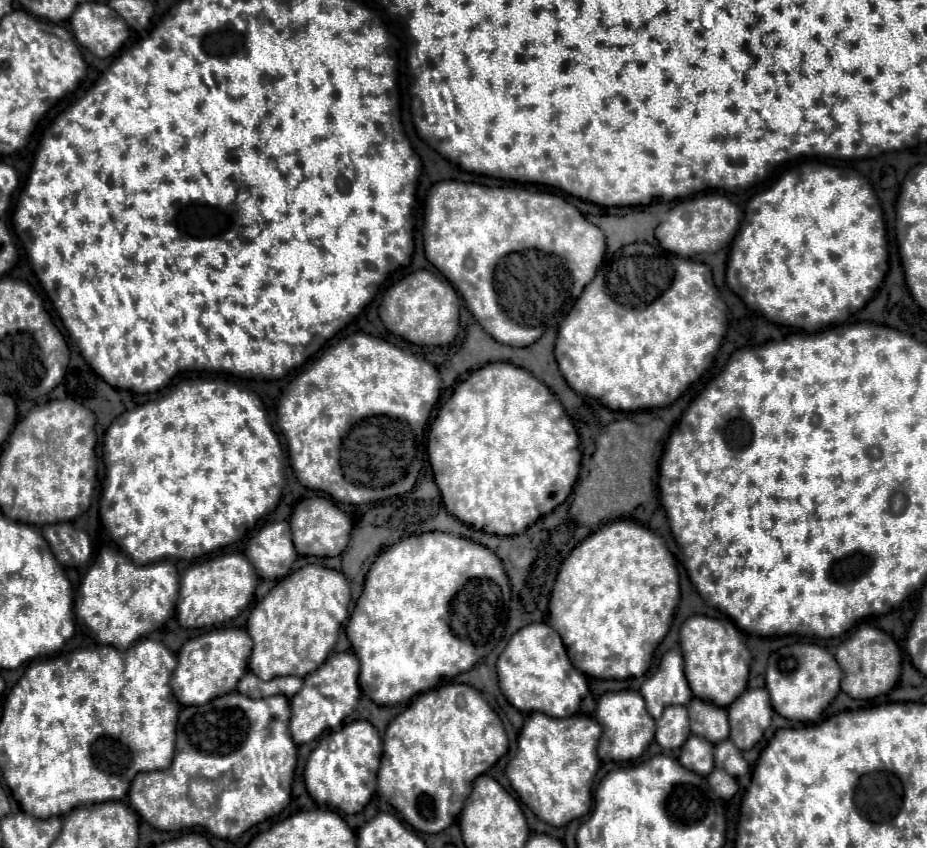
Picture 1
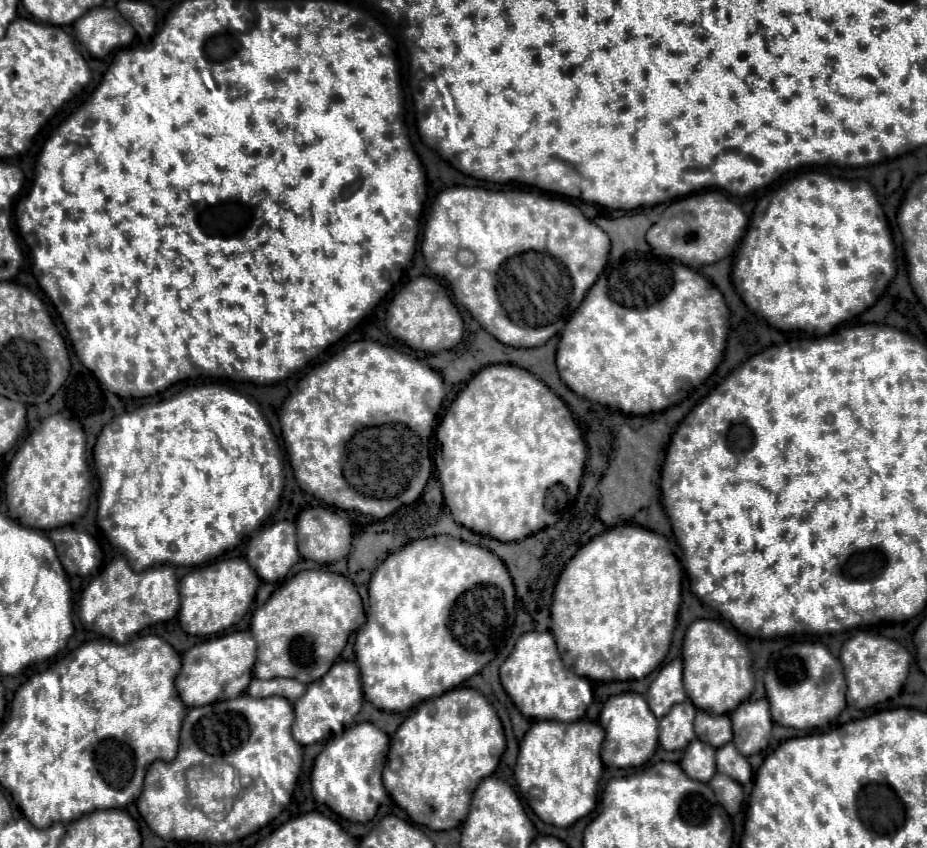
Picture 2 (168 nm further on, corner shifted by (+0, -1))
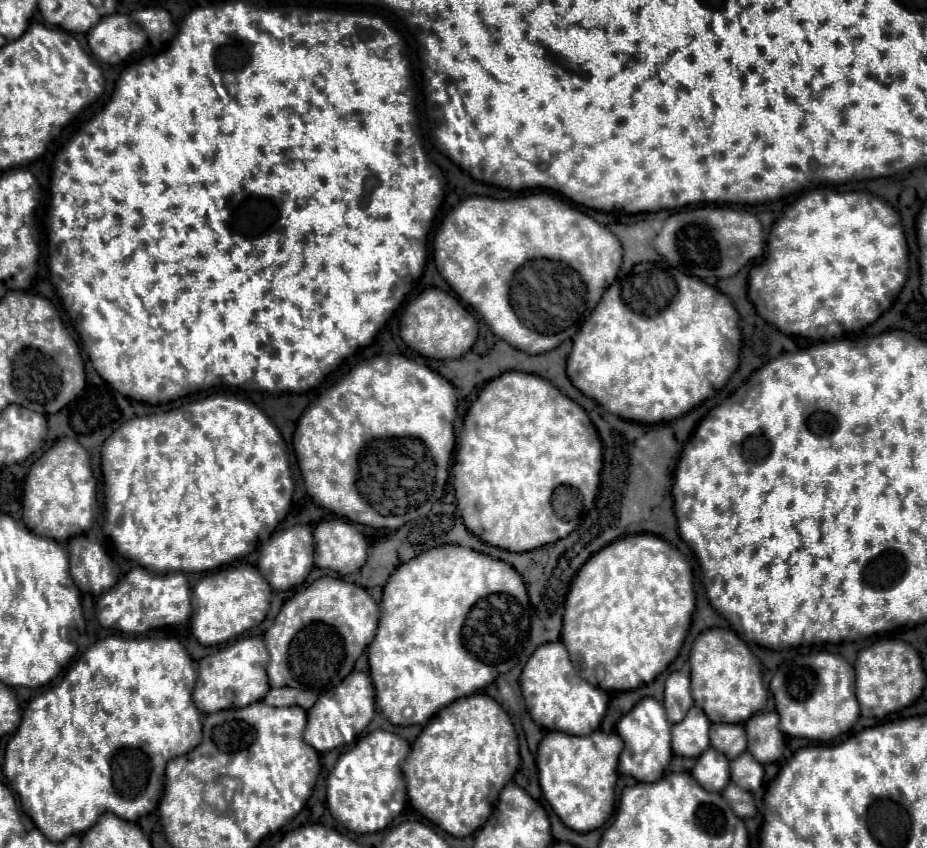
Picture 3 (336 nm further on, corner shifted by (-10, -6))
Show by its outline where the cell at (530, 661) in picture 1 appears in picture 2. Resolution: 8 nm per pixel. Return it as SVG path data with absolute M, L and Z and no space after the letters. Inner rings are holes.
M526 632L518 638L512 654L500 668L500 680L522 716L534 720L576 722L582 720L592 702L592 684L566 668L550 632Z

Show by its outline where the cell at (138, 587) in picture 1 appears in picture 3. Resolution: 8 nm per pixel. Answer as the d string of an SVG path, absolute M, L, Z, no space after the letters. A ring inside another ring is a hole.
M134 567L110 591L98 599L98 621L106 629L122 633L146 633L166 625L180 625L190 619L190 587L184 573L156 575Z

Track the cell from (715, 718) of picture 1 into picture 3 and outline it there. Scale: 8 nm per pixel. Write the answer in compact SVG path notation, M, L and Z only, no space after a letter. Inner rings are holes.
M712 723L710 729L712 747L722 751L728 759L738 757L742 751L746 751L746 733L744 725L724 725L724 723Z

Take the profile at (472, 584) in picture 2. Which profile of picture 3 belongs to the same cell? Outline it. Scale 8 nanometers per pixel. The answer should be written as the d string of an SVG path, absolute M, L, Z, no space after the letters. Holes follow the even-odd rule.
M442 545L434 547L426 553L420 553L408 563L402 563L388 579L384 585L384 595L382 595L382 617L378 623L378 631L374 641L368 645L368 663L370 663L370 677L376 689L376 706L378 710L390 719L394 725L426 725L428 719L448 703L452 703L458 697L472 695L476 691L482 691L488 687L500 673L506 673L514 667L516 657L522 651L522 643L528 639L528 629L530 629L530 601L526 587L522 583L522 577L516 573L512 565L506 565L500 559L494 559L490 555L478 553L474 549L462 547L462 545Z

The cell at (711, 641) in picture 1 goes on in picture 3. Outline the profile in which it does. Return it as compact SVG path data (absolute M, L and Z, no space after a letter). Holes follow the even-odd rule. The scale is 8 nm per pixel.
M708 629L700 633L690 651L692 697L712 723L744 723L766 705L760 663L748 645L730 629Z

